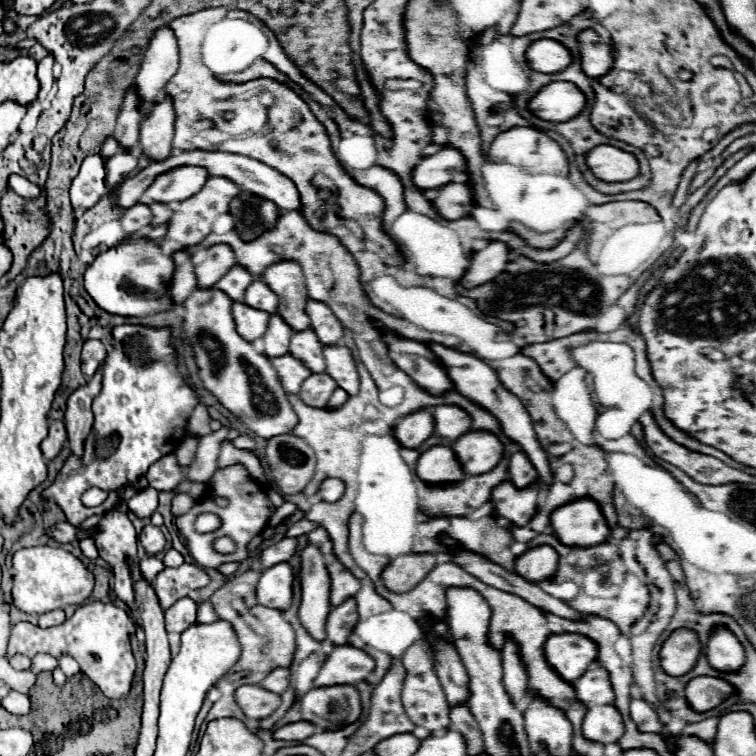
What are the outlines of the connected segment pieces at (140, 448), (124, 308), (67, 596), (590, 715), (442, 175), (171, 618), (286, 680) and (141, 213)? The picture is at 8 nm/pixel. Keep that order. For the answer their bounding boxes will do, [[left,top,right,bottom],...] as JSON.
[[40,326,198,524],[84,236,172,318],[12,546,94,614],[582,706,624,744],[412,148,466,190],[164,598,196,634],[260,668,290,694],[120,204,152,234]]

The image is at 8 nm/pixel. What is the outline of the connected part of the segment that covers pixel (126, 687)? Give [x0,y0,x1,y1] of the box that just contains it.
[6,600,136,698]

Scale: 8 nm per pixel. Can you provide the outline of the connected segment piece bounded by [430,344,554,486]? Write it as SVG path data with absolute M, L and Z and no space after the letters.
M430 344L430 348L434 352L440 352L440 356L444 356L444 364L448 364L448 372L452 372L452 382L456 384L456 390L462 396L466 396L470 402L474 402L476 406L488 410L500 422L500 428L502 428L504 436L508 436L512 442L516 442L520 446L520 450L528 456L532 466L536 468L536 472L538 472L536 482L542 484L542 486L550 486L554 482L554 476L550 472L548 458L546 458L544 450L540 448L540 444L536 440L536 432L534 432L530 414L526 412L524 404L500 384L496 372L492 372L492 368L484 360L480 360L480 358L476 358L472 354L462 354L462 352L452 350L452 348L440 348L440 344Z

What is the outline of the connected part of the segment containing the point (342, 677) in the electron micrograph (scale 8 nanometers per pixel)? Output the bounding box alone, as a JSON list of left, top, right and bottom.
[314,644,374,686]

